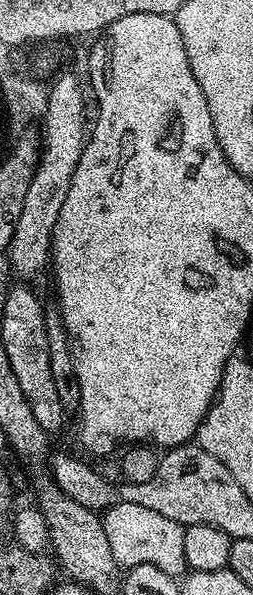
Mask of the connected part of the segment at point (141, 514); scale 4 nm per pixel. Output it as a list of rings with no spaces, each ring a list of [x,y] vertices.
[[[117,503],[102,514],[101,520],[105,536],[109,538],[109,551],[113,551],[113,559],[124,570],[152,565],[166,573],[179,575],[187,569],[184,526],[173,519],[157,515],[157,511],[149,511],[149,507],[137,507],[137,503]]]

